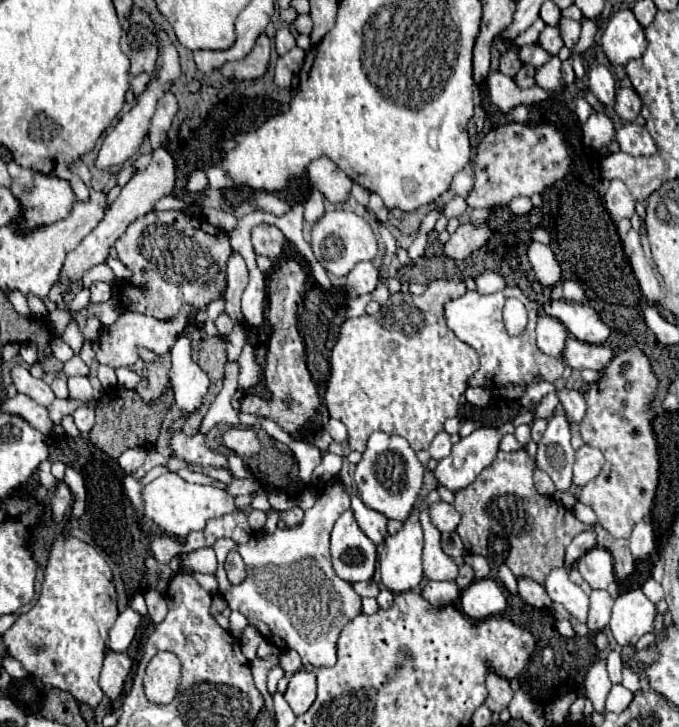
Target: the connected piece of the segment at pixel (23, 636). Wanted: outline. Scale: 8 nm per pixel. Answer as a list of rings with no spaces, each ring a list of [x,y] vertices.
[[[60,534],[48,556],[46,578],[42,582],[42,592],[38,602],[4,632],[4,644],[8,654],[24,664],[24,668],[40,678],[44,684],[70,692],[78,702],[88,706],[98,706],[104,698],[104,692],[98,686],[98,676],[102,668],[104,654],[108,650],[108,632],[116,622],[118,606],[116,606],[116,588],[112,582],[112,570],[106,560],[93,545],[86,544],[70,534]]]

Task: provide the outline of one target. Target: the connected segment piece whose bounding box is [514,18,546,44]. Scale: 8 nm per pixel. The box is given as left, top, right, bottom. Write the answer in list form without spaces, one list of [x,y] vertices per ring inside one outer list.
[[[538,18],[528,30],[524,30],[522,34],[518,34],[516,38],[514,38],[514,42],[528,42],[528,44],[536,44],[536,40],[538,40],[538,34],[542,32],[542,28],[544,28],[546,24]]]

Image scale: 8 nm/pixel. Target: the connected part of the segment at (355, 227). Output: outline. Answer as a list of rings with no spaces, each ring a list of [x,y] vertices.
[[[332,210],[326,212],[312,228],[310,240],[312,252],[316,260],[326,268],[326,272],[334,276],[348,276],[348,272],[362,260],[372,260],[378,254],[378,238],[372,232],[370,224],[348,210]]]

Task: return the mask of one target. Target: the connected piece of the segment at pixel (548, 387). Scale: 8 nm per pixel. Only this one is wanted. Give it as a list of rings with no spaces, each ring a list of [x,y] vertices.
[[[543,381],[528,388],[526,394],[519,399],[524,408],[532,408],[544,396],[554,392],[554,383]]]

